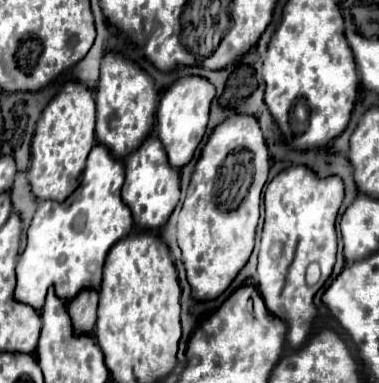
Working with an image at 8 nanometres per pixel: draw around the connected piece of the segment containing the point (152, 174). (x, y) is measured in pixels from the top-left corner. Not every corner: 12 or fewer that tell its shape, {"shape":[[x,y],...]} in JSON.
{"shape":[[157,135],[125,157],[123,201],[141,229],[159,229],[181,177]]}

